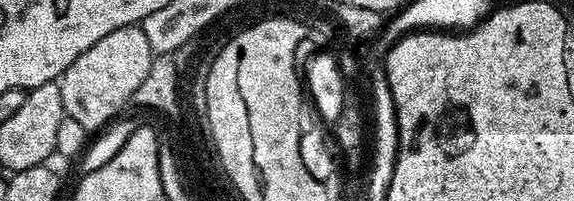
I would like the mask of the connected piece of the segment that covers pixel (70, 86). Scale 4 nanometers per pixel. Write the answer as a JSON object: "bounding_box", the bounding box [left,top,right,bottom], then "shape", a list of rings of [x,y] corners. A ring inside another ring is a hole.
{"bounding_box":[57,25,153,132],"shape":[[[142,25],[117,28],[117,32],[101,36],[101,40],[97,40],[97,44],[89,48],[89,52],[81,52],[81,56],[77,56],[77,60],[73,60],[73,64],[69,64],[69,68],[65,68],[63,75],[57,79],[64,115],[77,120],[77,124],[81,124],[88,132],[95,132],[98,126],[103,126],[110,118],[117,117],[126,102],[128,104],[132,101],[134,92],[144,83],[145,76],[149,73],[152,59],[153,53]]]}

